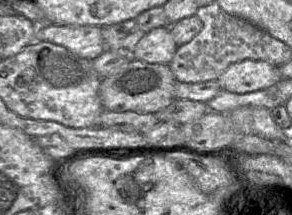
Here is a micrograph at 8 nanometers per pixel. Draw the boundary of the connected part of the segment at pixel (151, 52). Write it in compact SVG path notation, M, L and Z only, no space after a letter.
M170 26L158 27L147 32L139 40L131 58L148 63L169 64L177 47Z

